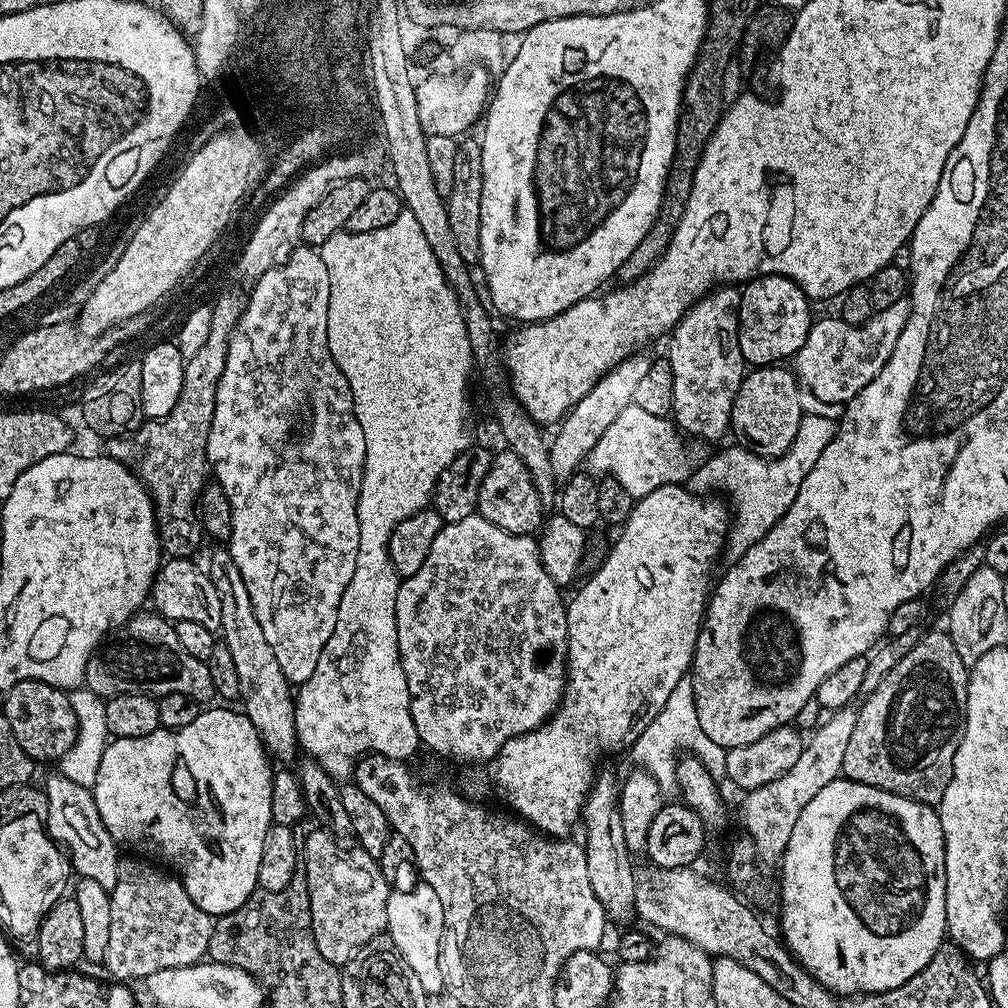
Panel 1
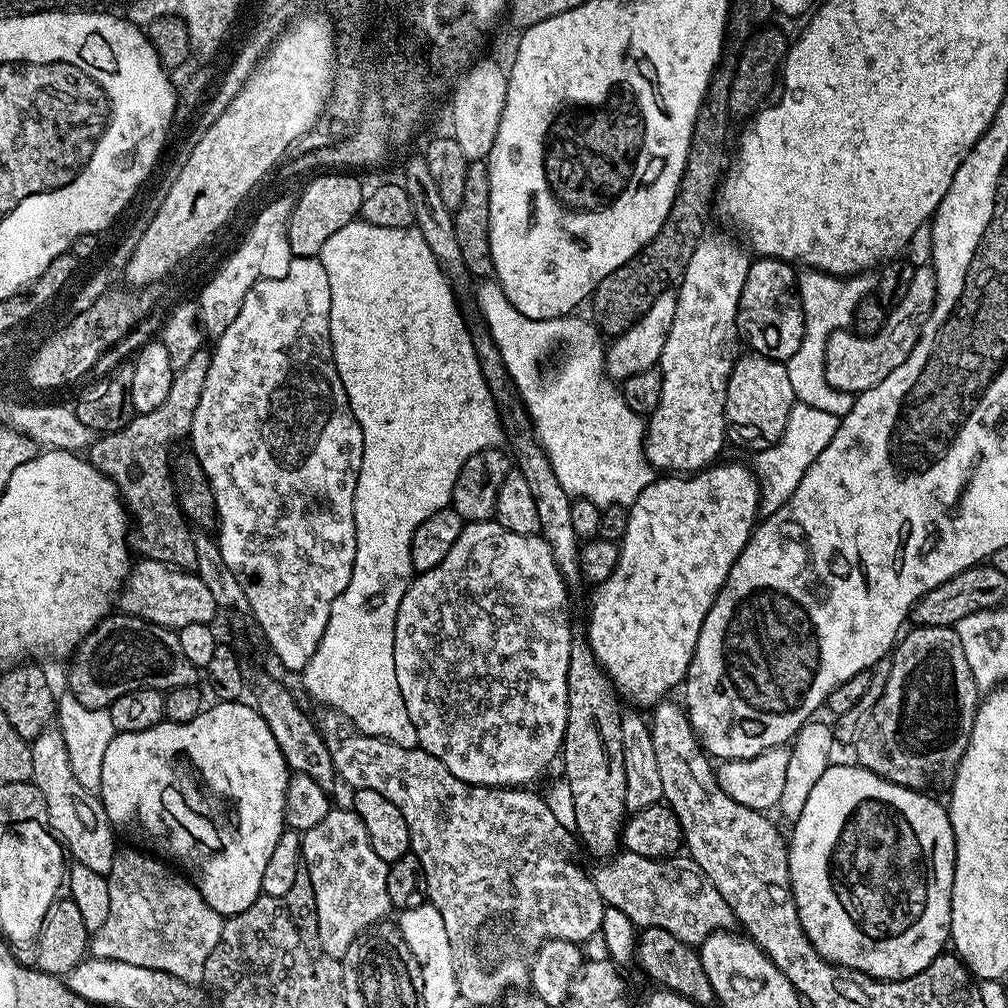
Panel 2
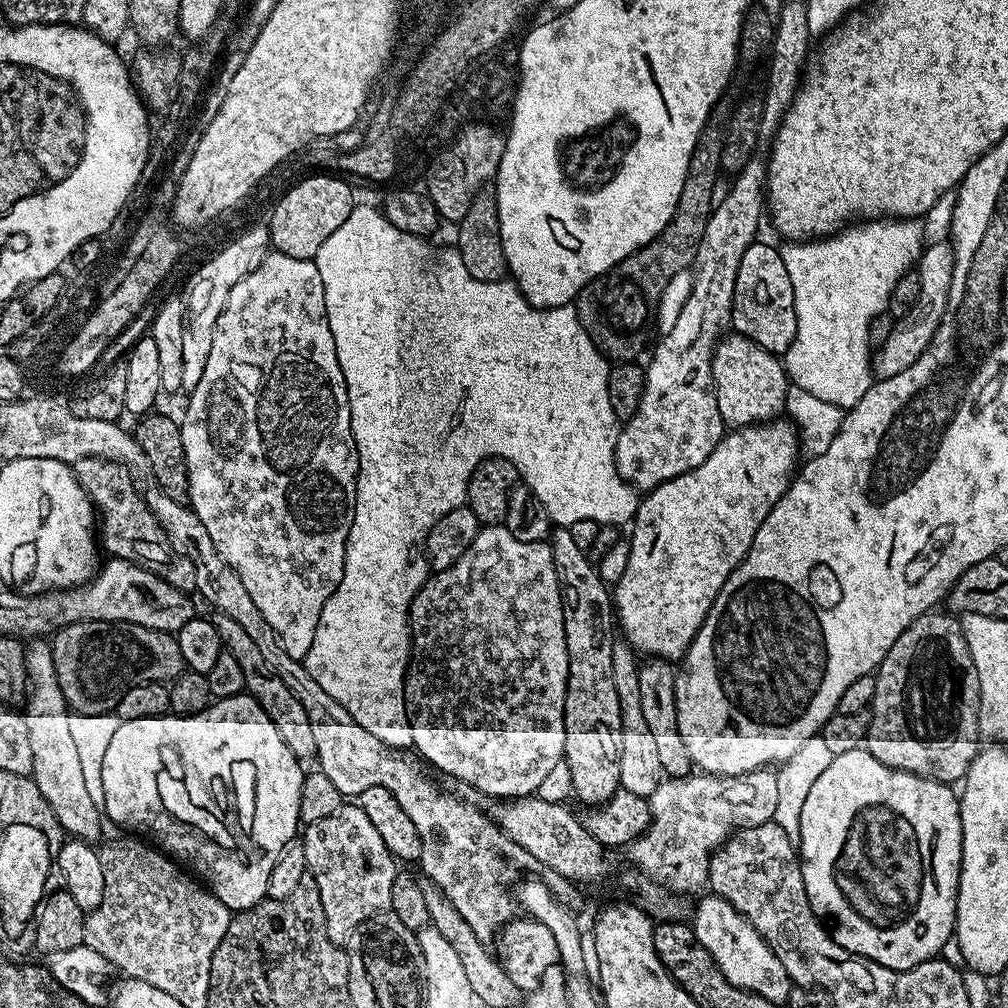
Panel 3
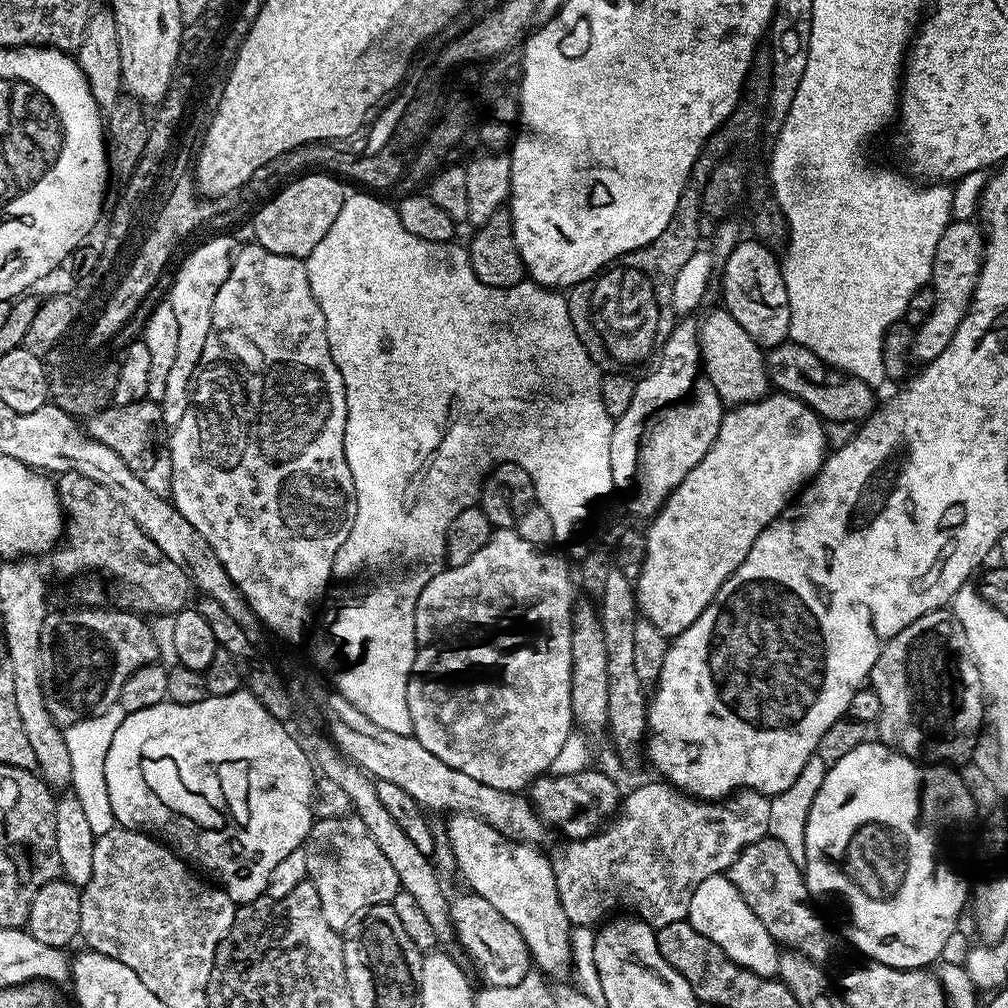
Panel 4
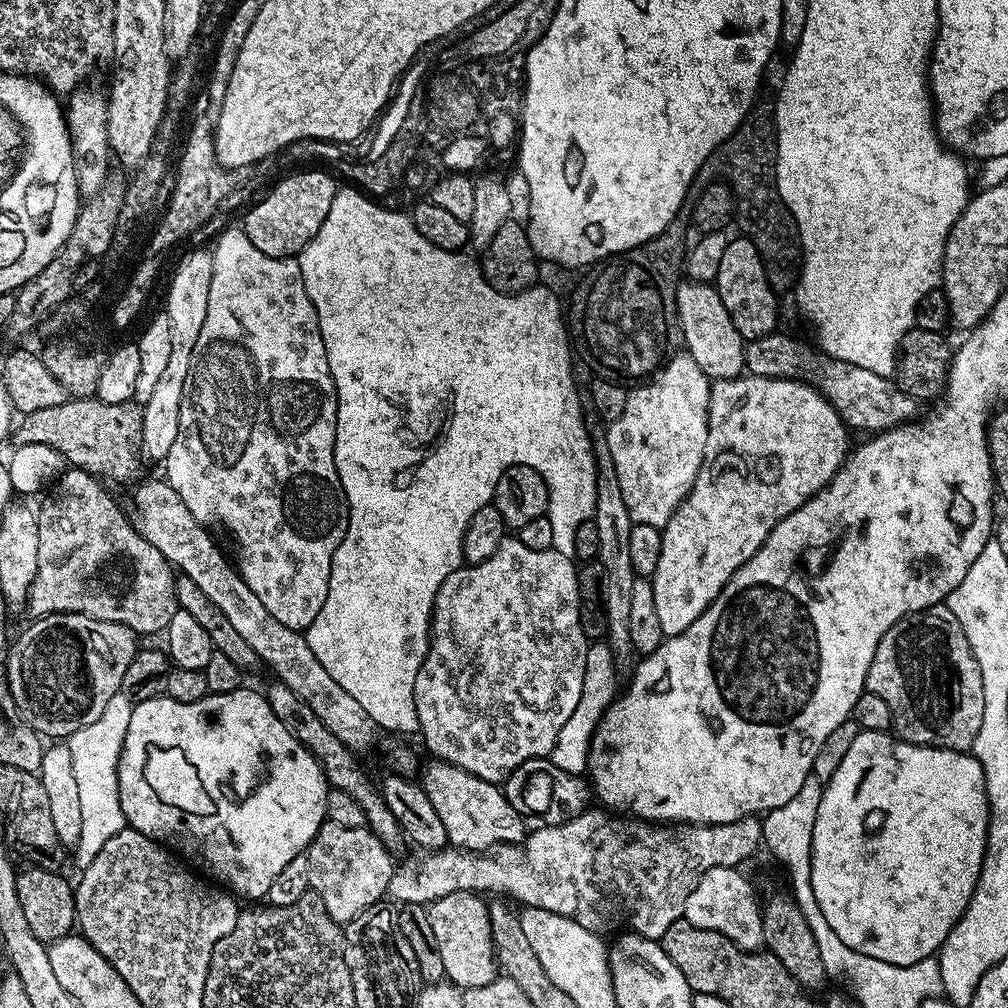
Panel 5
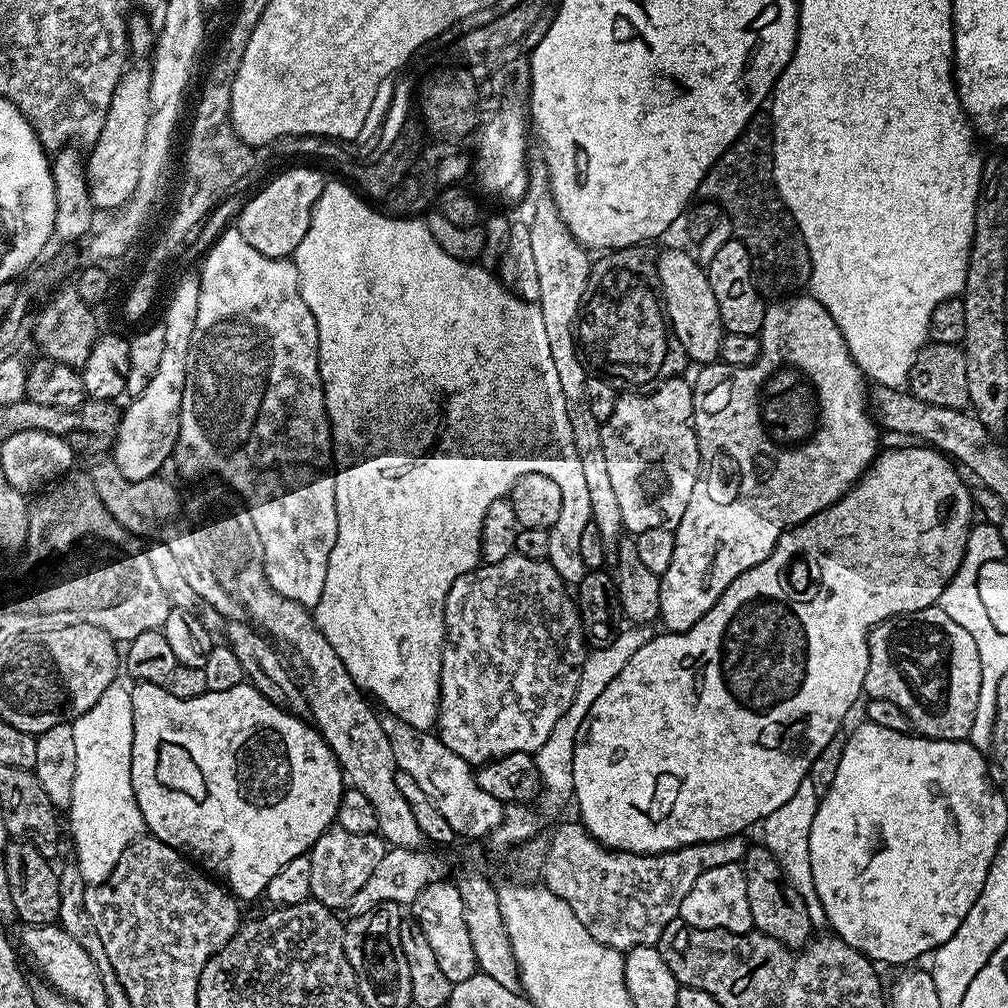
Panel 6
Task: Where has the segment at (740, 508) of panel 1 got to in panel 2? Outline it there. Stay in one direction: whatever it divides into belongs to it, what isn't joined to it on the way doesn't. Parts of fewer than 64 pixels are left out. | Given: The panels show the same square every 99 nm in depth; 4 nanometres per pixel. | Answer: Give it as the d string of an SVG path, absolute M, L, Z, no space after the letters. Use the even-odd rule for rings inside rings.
M795 403L790 410L790 418L786 422L786 430L782 438L773 448L766 448L755 453L750 460L750 467L756 473L756 481L760 483L760 510L764 516L777 512L798 490L798 482L802 482L802 474L810 470L812 463L830 446L834 434L838 430L841 417L826 414L826 410L814 410L814 406Z

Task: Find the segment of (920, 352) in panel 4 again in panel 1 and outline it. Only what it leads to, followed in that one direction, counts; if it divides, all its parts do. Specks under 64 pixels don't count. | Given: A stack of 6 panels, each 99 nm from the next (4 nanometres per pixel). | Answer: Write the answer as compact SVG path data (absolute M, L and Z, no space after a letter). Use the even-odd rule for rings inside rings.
M905 298L894 302L894 306L886 306L886 310L876 311L864 324L847 324L835 315L828 316L825 320L817 319L808 331L806 342L798 349L794 357L797 381L807 391L812 392L814 398L822 398L822 402L847 405L849 400L853 400L877 376L882 366L886 366L890 354L894 354L894 346L898 346L898 334L902 334L911 313L911 299Z

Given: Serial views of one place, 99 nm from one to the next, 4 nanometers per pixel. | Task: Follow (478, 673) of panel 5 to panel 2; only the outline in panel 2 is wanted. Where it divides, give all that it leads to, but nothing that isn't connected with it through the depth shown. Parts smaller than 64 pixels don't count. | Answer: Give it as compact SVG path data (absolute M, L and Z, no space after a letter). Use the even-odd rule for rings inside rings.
M495 519L465 523L462 534L458 534L458 542L450 546L450 554L446 554L434 570L419 573L409 584L398 606L394 634L394 674L398 674L400 700L406 706L406 714L410 714L419 747L438 758L454 778L467 784L481 784L484 788L528 786L551 766L552 759L561 755L567 726L567 671L570 670L570 646L574 635L568 621L568 595L570 589L564 584L543 537L514 534Z

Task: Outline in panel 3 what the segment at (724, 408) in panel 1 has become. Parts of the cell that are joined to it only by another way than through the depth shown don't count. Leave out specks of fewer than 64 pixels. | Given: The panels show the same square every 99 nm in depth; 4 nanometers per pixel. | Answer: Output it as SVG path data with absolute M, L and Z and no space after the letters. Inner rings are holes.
M757 150L733 180L736 181L732 189L715 201L706 222L706 234L702 234L696 255L690 298L686 298L678 322L659 337L660 345L653 350L652 361L646 364L642 402L638 402L638 410L634 410L631 418L623 421L620 430L616 469L637 490L651 490L670 478L678 478L678 474L694 470L694 466L706 462L714 446L726 435L712 388L712 355L732 322L734 282L738 266L742 266L742 254L757 243L760 215L766 212L768 156Z

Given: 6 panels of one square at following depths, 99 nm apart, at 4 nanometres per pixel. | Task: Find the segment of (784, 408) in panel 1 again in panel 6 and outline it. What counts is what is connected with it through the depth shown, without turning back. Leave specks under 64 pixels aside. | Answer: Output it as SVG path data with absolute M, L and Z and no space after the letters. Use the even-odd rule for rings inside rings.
M672 248L661 256L657 255L655 261L662 303L673 336L680 339L684 352L693 365L707 366L717 363L726 333L718 314L718 298L714 298L705 265L693 253L691 256L680 248Z

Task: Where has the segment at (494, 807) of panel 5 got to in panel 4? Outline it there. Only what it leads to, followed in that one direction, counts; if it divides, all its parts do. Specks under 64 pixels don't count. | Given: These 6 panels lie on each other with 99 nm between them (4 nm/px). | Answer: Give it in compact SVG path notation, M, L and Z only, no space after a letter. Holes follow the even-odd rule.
M456 814L448 824L448 842L456 858L456 868L464 875L471 891L486 898L506 922L510 922L526 942L535 967L545 977L568 976L570 941L574 932L562 910L558 886L554 882L552 861L535 844L525 844L503 836L494 826L477 816Z

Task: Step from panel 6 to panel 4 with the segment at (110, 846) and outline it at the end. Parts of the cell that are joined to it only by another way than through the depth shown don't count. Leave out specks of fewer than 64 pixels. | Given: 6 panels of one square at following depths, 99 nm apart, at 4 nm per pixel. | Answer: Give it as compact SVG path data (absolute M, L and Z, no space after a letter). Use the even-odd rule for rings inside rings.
M115 707L97 716L87 716L85 720L74 722L63 729L66 750L70 750L70 792L78 798L78 802L82 802L90 830L96 836L117 827L114 810L110 810L110 794L106 794L106 750L110 750L110 742L114 742L114 734L123 721L121 709Z

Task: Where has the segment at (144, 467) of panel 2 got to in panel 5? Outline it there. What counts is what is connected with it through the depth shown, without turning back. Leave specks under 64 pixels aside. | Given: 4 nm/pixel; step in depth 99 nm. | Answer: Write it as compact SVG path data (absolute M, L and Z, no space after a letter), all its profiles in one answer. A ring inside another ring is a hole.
M69 467L43 497L44 505L38 508L36 518L40 569L28 593L27 611L32 611L31 615L36 618L63 612L81 612L90 618L118 622L137 634L163 633L170 618L174 618L178 611L177 573L163 554L146 542L142 534L138 534L129 513L116 505L115 498L103 486L92 474Z

